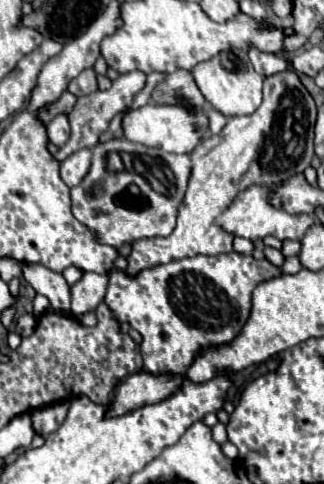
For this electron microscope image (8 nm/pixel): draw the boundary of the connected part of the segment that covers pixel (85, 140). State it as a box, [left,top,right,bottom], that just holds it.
[55,72,145,160]

